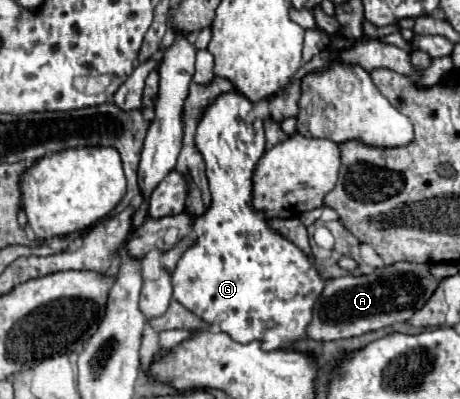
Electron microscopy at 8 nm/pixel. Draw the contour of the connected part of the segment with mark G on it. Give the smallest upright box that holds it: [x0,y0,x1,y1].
[172,92,326,350]

